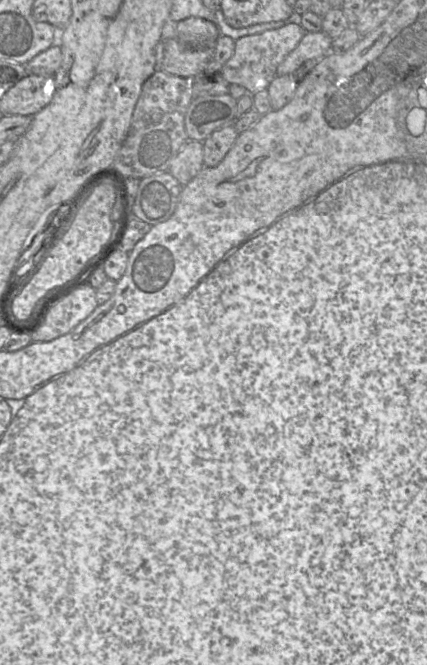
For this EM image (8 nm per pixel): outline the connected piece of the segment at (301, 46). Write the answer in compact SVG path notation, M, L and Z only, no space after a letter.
M323 31L306 32L296 48L277 67L276 75L292 74L305 61L323 58L331 51L332 40Z

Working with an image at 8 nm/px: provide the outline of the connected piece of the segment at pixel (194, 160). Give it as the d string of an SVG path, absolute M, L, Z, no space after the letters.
M188 140L172 160L168 172L185 186L203 167L203 141Z

